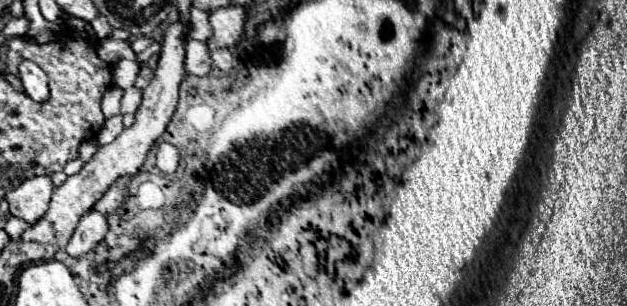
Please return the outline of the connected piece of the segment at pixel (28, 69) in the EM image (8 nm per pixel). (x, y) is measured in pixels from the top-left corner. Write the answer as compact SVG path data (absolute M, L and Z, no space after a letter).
M23 60L19 66L19 78L23 82L25 92L35 102L49 100L49 86L47 86L47 74L31 60Z

